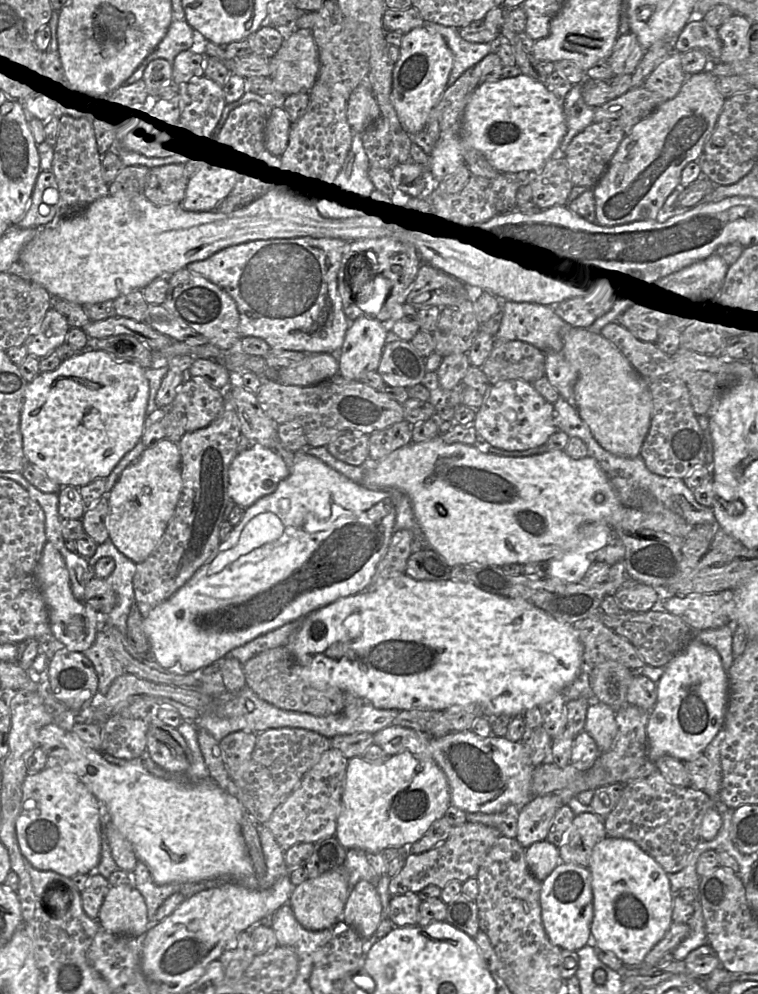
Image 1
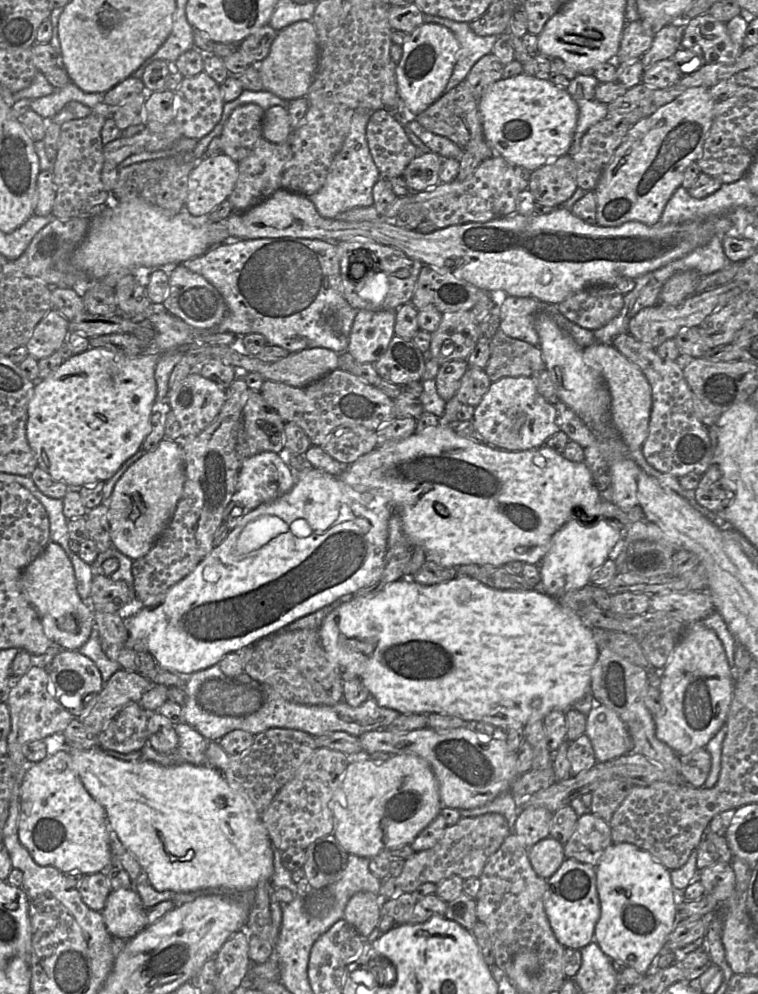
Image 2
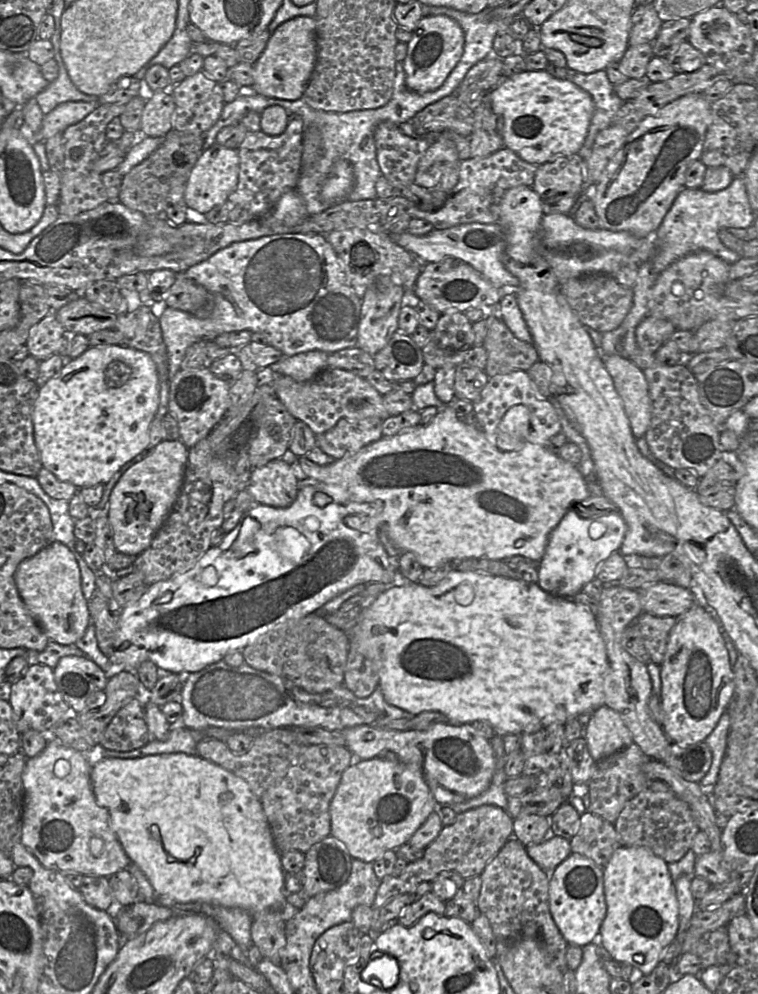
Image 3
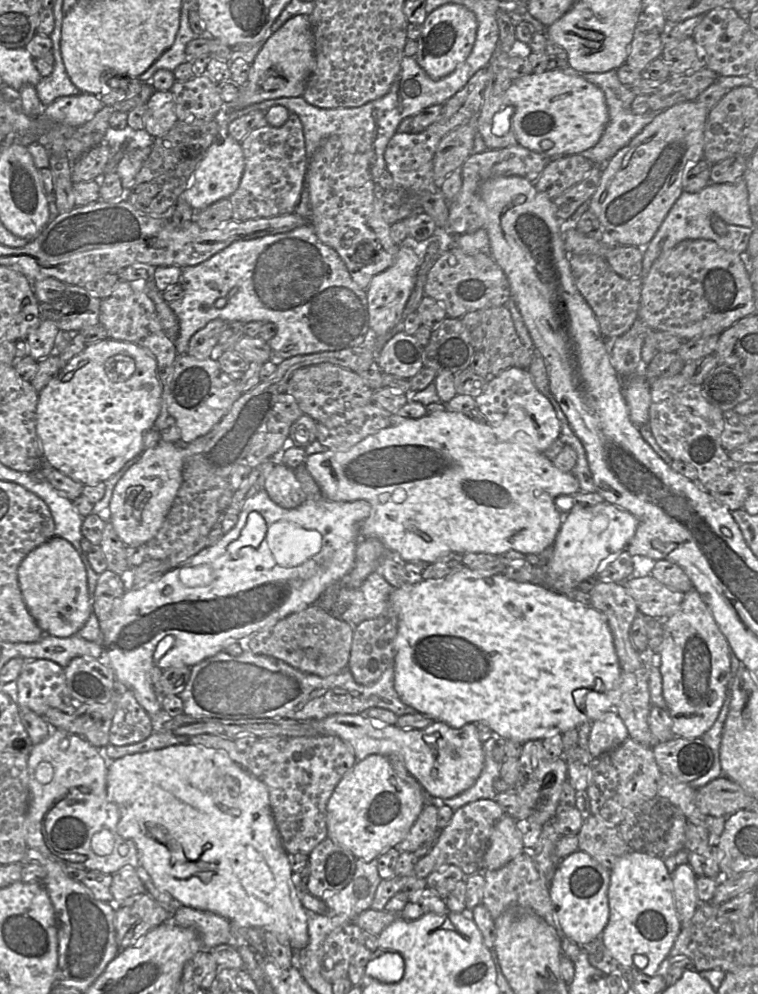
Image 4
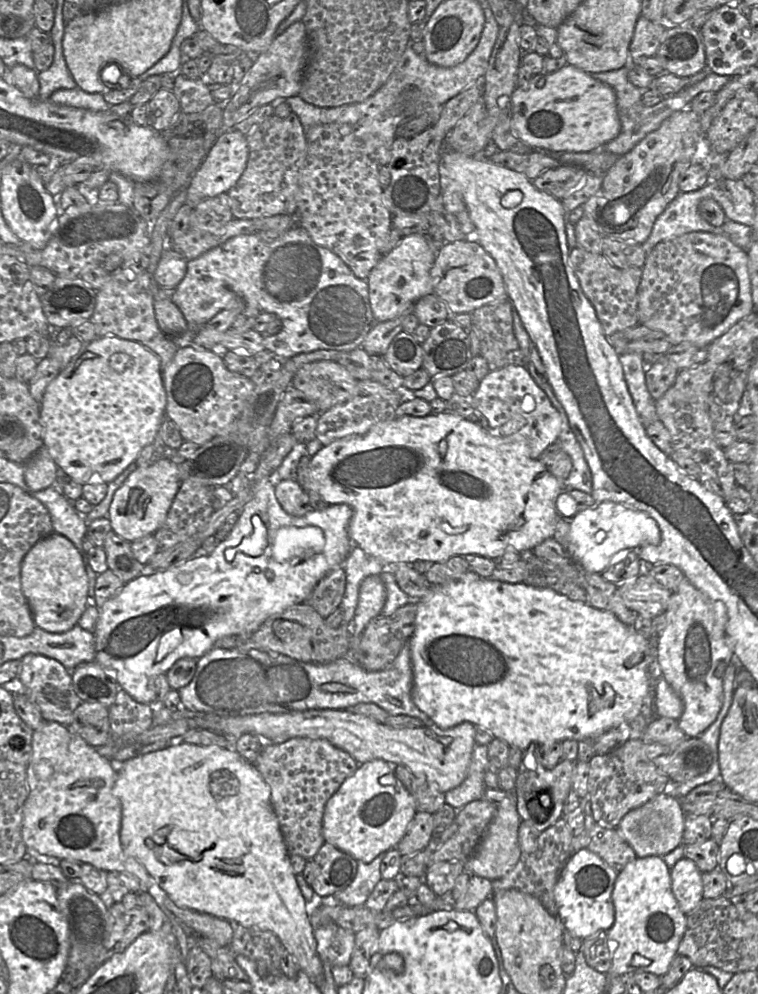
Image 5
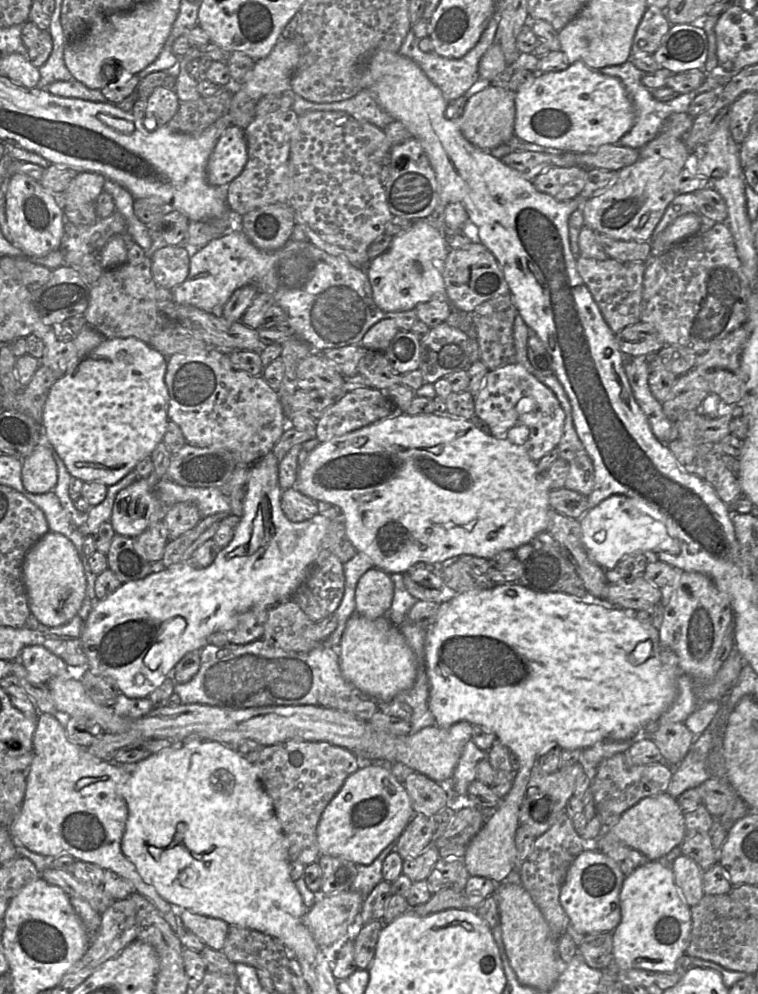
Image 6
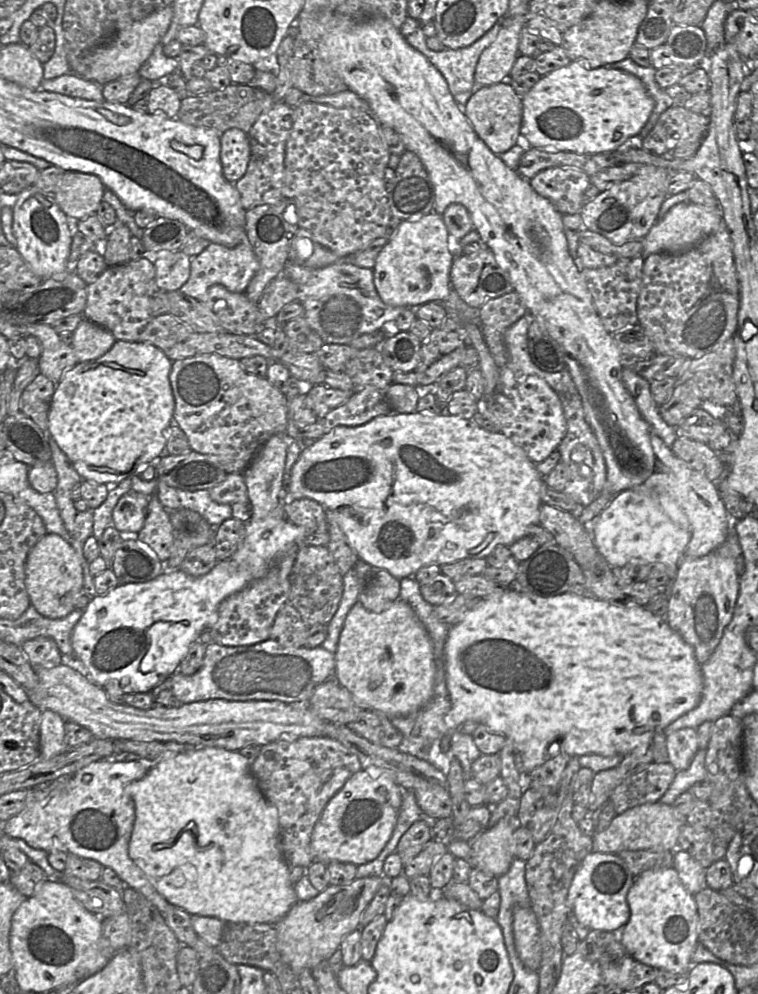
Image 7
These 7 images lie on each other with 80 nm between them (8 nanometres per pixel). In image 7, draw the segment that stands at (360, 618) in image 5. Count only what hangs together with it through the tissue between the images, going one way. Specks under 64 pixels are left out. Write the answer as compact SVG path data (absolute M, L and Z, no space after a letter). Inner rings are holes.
M374 569L371 577L363 584L358 602L368 611L381 613L400 598L400 580L383 569Z

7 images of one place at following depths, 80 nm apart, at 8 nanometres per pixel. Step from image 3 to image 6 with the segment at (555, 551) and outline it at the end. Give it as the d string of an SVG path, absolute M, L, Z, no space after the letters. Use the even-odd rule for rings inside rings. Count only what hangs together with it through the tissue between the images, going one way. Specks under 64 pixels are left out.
M612 495L589 509L579 519L585 549L590 557L605 570L615 567L625 555L639 552L650 555L663 551L671 554L680 552L679 541L668 534L662 522L646 514L641 509L641 504L644 503L624 495ZM601 530L606 532L606 537L604 541L598 542L595 534Z

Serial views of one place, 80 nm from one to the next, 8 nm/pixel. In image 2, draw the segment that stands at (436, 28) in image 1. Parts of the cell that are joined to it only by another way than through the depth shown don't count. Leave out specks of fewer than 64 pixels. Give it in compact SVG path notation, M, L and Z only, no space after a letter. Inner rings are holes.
M425 13L422 16L424 23L436 23L450 29L459 42L457 61L444 89L446 93L466 79L471 68L481 57L492 52L499 36L479 36L471 30L467 22L458 22Z

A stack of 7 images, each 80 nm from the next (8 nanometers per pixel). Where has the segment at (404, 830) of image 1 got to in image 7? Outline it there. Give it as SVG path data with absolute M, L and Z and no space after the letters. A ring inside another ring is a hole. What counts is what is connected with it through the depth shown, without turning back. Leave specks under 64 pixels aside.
M376 766L362 768L345 782L324 807L311 835L313 859L325 864L339 861L356 866L374 860L393 833L401 804L402 788L392 779L389 771Z

